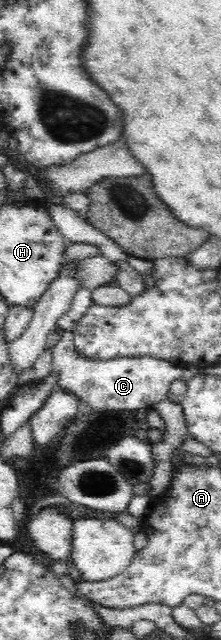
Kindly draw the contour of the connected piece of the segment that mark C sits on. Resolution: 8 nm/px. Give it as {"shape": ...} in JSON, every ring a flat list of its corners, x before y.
{"shape":[[72,330,63,331,61,338,52,349,52,375,59,378,58,389,79,397,95,410,152,409,159,402,168,399,171,384,182,377,184,369,181,364,152,356,87,359,77,352]]}

